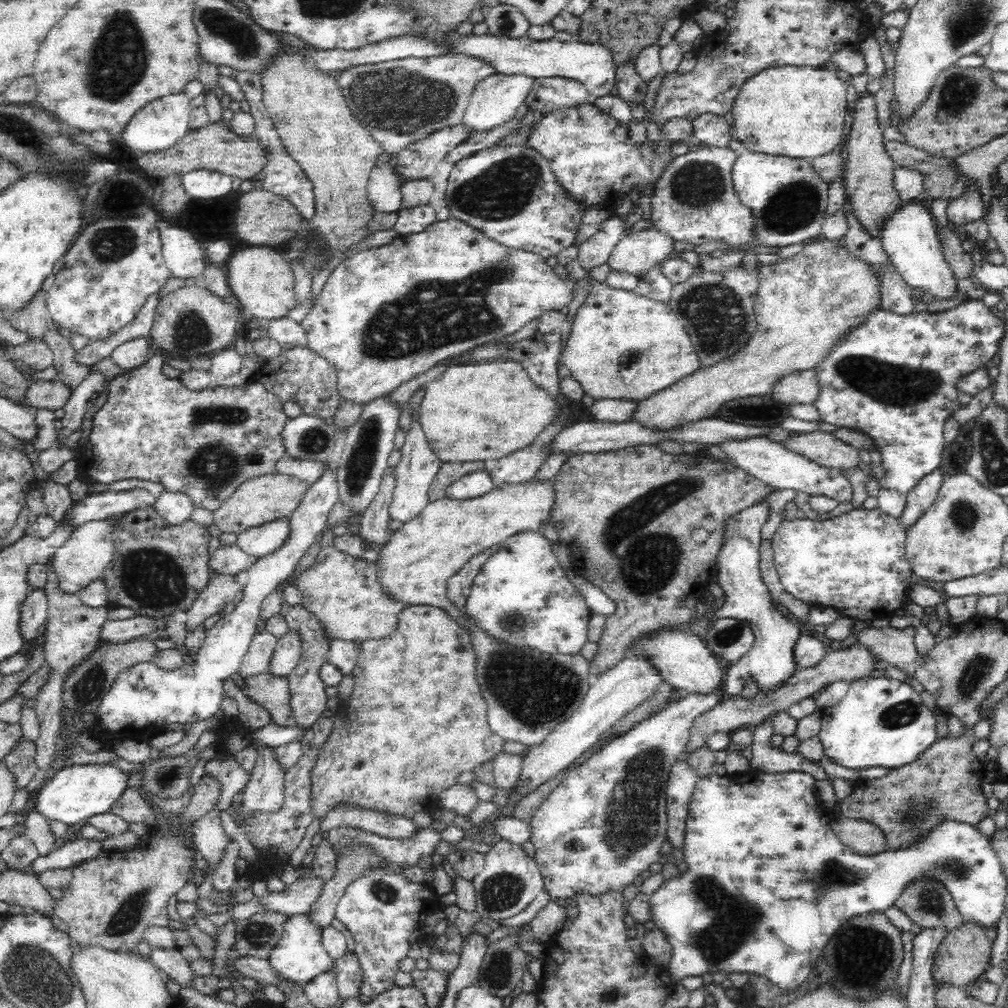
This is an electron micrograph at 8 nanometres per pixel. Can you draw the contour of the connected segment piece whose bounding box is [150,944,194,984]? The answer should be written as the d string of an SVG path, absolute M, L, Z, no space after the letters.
M150 944L150 962L168 974L170 980L176 980L180 984L188 984L188 978L194 976L188 970L188 962L182 958L182 954L176 948L162 948Z

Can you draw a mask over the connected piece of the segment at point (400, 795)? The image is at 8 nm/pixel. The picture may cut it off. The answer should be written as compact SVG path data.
M408 606L398 624L398 632L382 638L382 640L370 640L358 646L358 662L354 666L354 678L356 678L356 688L352 694L352 702L342 706L340 710L344 714L338 714L338 722L334 726L334 734L330 734L330 740L322 748L322 754L318 758L318 764L312 772L312 806L316 818L324 818L328 808L338 804L338 802L350 802L350 804L360 804L364 808L372 808L376 812L392 814L392 816L402 816L412 820L416 812L434 812L440 810L440 804L436 798L446 790L452 788L458 780L460 774L464 772L474 772L478 766L484 766L486 762L492 762L492 758L502 750L506 744L504 738L500 738L496 732L490 730L488 720L486 720L486 702L480 696L480 688L476 684L476 672L474 672L474 650L470 646L470 636L448 616L446 610L442 608L430 608L430 606Z

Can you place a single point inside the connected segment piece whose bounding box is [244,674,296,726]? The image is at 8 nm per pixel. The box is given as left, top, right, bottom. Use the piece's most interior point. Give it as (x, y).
(272, 693)

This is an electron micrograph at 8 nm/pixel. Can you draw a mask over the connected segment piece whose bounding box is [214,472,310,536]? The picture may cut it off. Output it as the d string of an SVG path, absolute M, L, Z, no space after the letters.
M276 472L260 476L260 478L250 478L250 480L242 482L224 502L220 502L220 506L214 510L214 524L222 532L234 532L236 536L240 536L246 530L252 530L252 528L258 528L276 518L294 514L304 498L302 496L304 490L308 490L308 488L310 486L306 486L304 482L300 482L292 476L276 474Z

